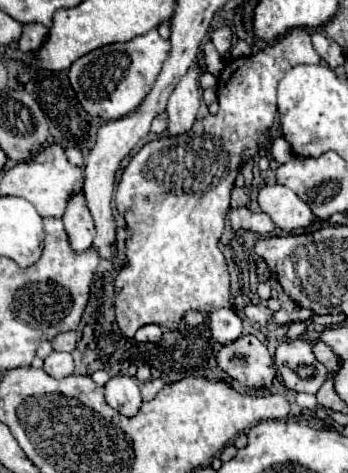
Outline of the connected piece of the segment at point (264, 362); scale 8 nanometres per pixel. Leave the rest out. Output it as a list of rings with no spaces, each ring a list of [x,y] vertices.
[[[246,334],[238,340],[224,344],[218,352],[218,366],[240,384],[260,390],[272,388],[276,368],[264,342]]]

